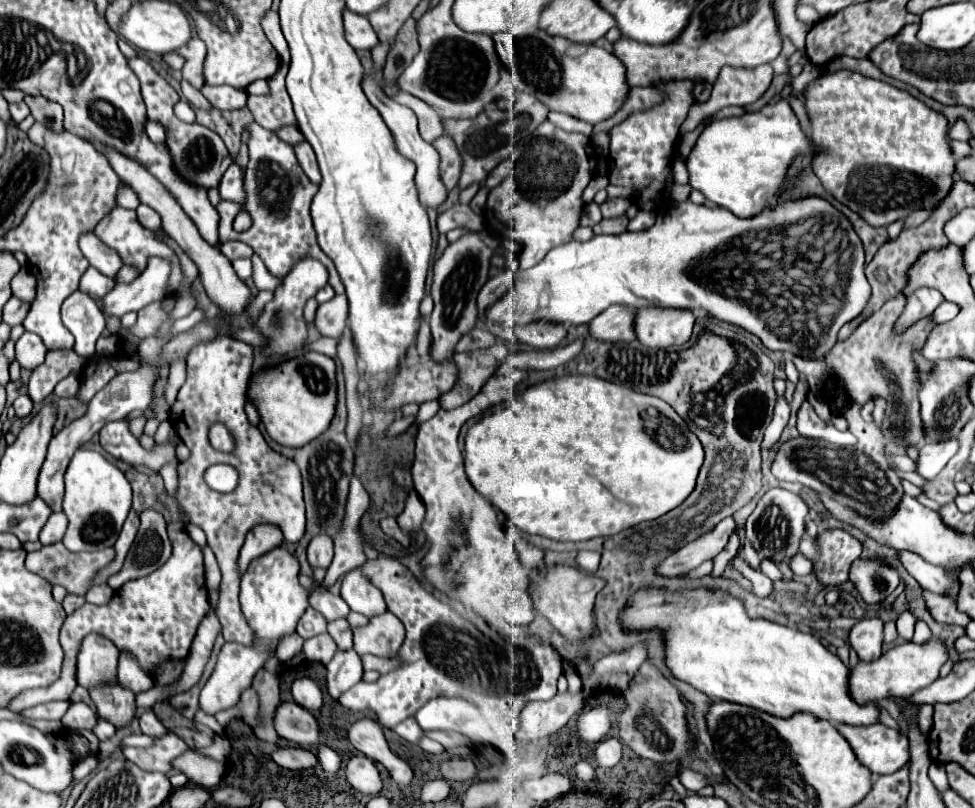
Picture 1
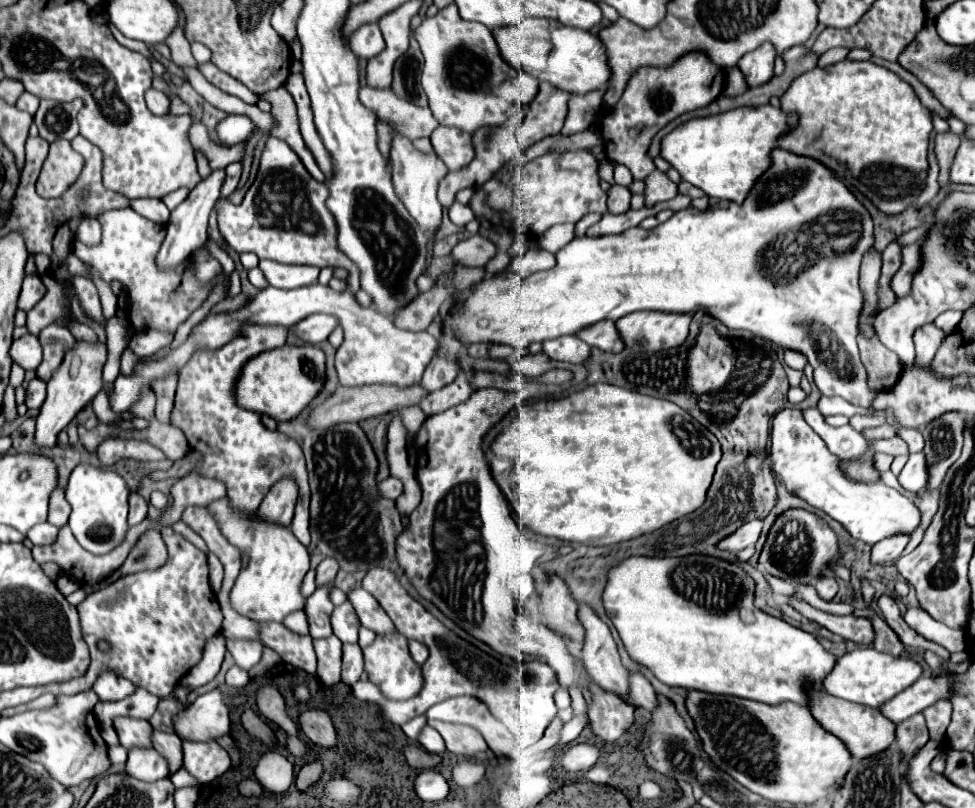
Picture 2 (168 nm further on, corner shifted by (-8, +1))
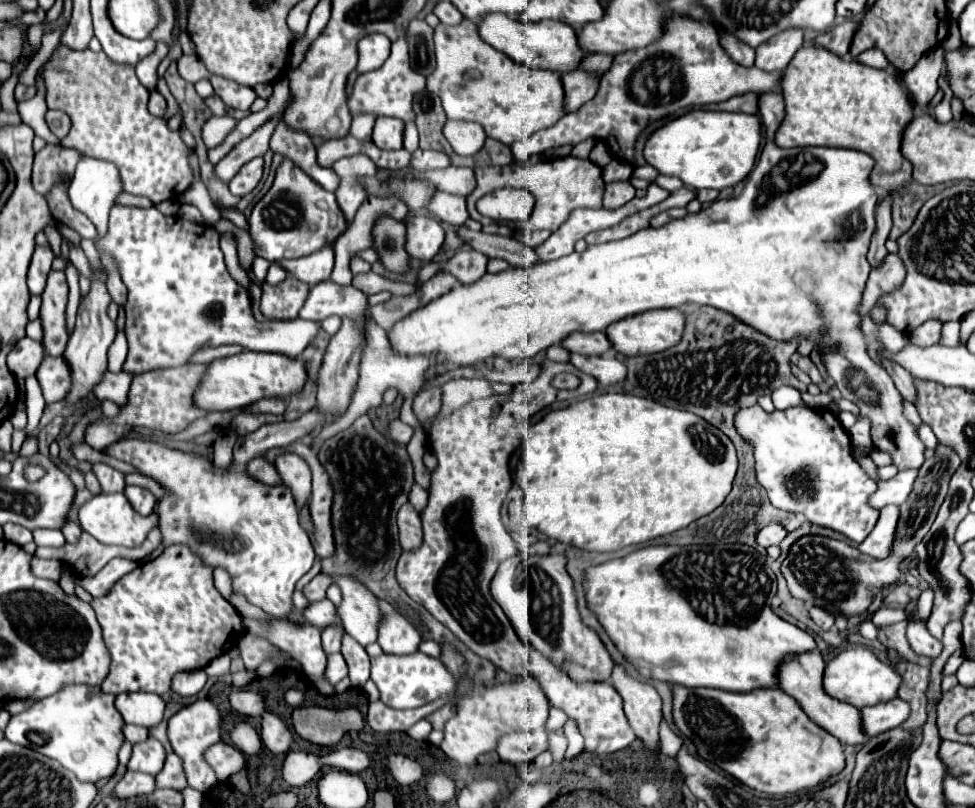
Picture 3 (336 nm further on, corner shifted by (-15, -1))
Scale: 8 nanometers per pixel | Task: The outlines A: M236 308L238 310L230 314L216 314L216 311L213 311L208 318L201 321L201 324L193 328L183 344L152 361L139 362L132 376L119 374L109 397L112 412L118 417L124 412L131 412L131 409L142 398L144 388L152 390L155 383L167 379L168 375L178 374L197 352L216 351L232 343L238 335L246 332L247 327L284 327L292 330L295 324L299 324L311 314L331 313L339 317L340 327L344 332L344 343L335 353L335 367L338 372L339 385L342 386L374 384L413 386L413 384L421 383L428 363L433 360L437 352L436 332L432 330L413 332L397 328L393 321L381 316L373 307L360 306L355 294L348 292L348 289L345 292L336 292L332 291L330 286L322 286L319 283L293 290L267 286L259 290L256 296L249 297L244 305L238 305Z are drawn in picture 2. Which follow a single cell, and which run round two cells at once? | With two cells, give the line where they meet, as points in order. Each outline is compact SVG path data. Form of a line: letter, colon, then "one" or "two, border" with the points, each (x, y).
A: one

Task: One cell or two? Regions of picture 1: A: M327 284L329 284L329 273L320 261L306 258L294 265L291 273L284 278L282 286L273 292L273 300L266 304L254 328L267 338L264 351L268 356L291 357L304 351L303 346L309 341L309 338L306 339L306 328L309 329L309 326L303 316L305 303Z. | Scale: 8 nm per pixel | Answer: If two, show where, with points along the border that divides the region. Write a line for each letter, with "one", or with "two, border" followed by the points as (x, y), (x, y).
A: one

